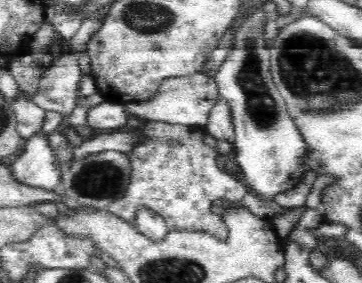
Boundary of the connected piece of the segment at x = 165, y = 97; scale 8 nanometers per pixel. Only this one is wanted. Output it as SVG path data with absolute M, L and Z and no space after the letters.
M173 77L173 81L163 80L157 93L149 100L130 102L125 106L130 116L146 121L203 127L208 123L209 113L218 101L217 84L213 79L214 77Z

